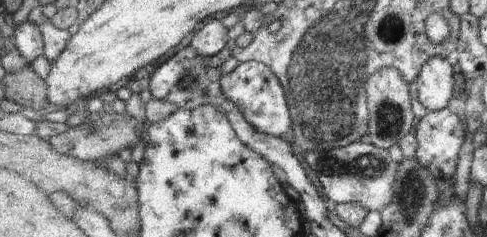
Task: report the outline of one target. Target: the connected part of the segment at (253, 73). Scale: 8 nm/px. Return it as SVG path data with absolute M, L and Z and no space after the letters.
M263 62L239 63L232 72L224 75L219 83L224 96L239 106L246 120L250 121L259 131L273 137L284 136L290 130L292 131L293 120L283 84L276 73L272 72L270 67L264 66Z

